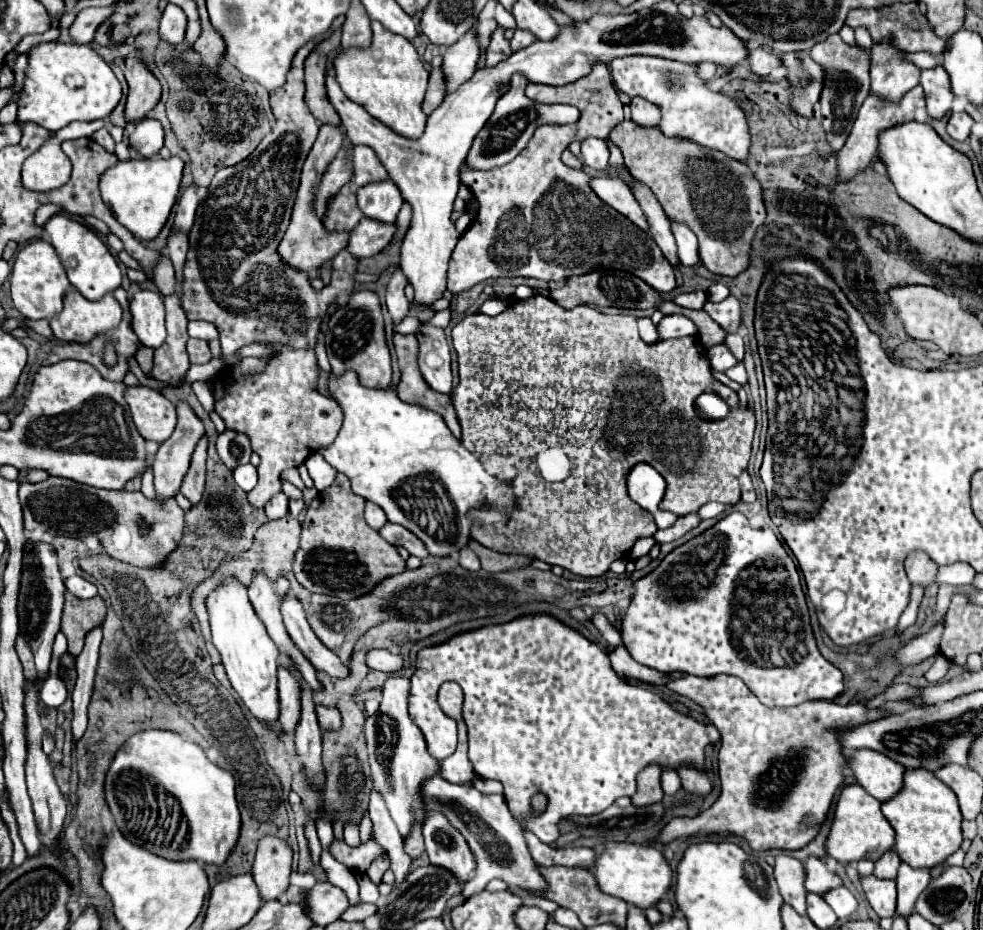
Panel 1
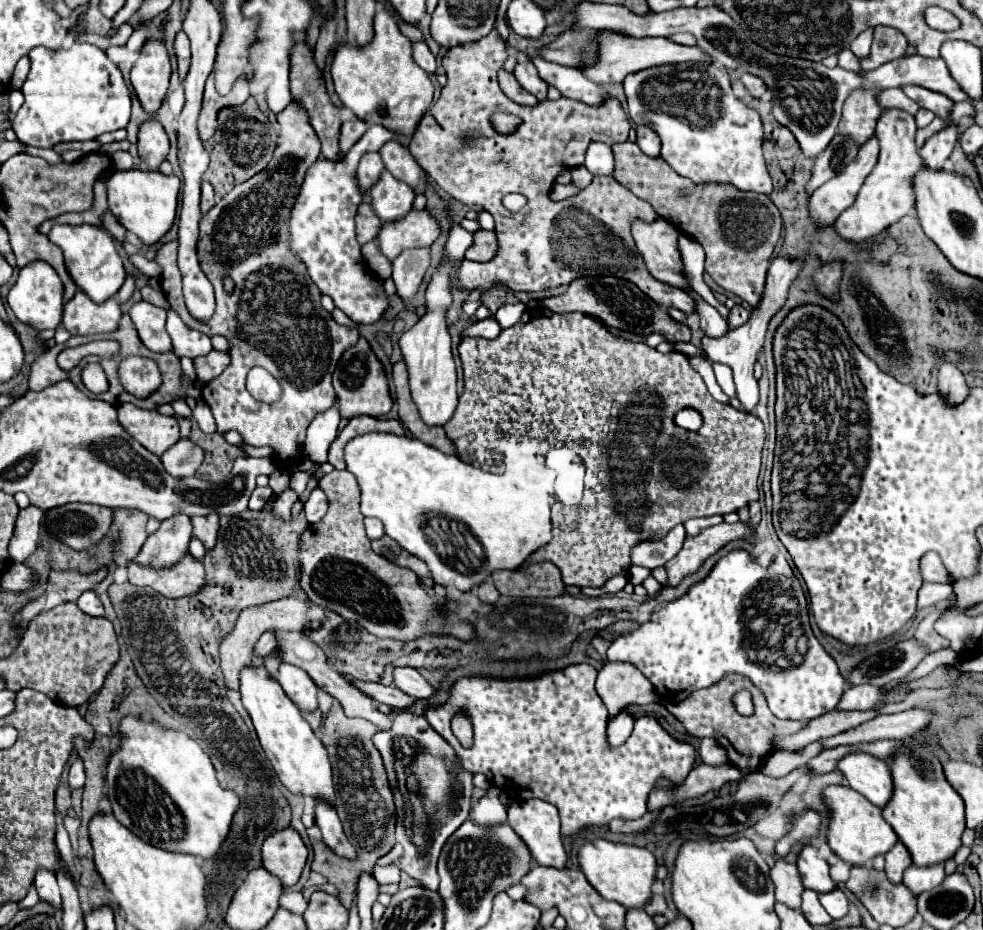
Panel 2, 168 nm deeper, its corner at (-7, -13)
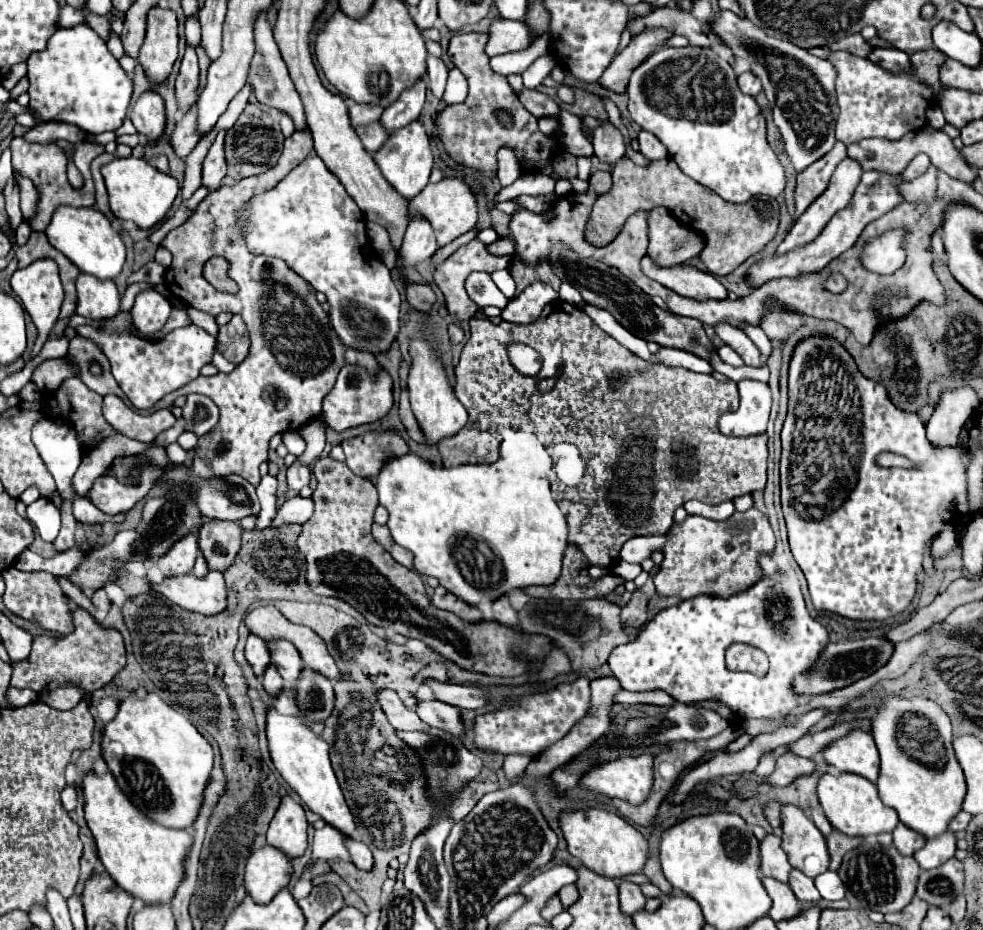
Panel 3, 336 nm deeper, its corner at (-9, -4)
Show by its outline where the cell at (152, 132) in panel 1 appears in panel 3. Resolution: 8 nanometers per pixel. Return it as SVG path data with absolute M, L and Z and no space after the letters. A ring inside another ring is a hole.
M144 92L130 108L130 120L142 134L142 138L154 144L162 136L166 126L162 96L156 92Z

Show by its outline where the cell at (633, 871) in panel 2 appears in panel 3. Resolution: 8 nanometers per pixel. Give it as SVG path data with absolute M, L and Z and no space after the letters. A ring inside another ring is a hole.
M602 808L564 810L560 812L560 828L568 842L568 852L578 858L588 870L606 878L624 878L638 874L648 856L646 838L622 816Z

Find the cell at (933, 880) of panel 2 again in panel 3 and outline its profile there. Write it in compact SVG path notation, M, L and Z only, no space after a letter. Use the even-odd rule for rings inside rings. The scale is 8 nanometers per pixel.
M946 832L934 840L928 840L926 846L914 854L914 858L918 860L922 870L930 870L934 866L944 864L948 858L954 856L954 852L956 852L956 836L952 832Z

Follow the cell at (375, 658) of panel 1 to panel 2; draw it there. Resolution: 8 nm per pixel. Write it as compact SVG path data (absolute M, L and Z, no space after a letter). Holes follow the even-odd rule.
M394 667L394 685L418 699L428 699L434 693L434 687L412 667Z

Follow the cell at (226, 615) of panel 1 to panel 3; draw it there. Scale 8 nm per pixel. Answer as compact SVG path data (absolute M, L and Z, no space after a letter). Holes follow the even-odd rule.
M274 708L268 710L266 732L268 732L270 754L272 754L274 766L284 776L284 780L298 792L304 808L310 810L312 814L318 814L326 824L336 828L340 834L352 838L356 830L356 822L336 782L334 770L330 766L328 744L320 736L316 736L298 716L282 716Z

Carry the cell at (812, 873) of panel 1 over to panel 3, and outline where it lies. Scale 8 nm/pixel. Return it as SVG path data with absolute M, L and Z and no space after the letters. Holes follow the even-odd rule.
M786 804L780 808L780 822L782 848L786 850L790 864L810 878L826 872L830 864L826 840L808 814L798 806Z

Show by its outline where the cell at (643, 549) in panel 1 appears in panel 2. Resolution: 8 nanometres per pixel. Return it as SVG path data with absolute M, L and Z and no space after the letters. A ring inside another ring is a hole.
M630 567L630 571L628 571L628 581L634 583L634 585L638 585L638 583L642 583L650 573L652 573L652 571L646 569L646 567Z

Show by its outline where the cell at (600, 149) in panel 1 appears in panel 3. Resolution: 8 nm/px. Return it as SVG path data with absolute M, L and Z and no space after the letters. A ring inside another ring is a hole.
M604 122L594 130L594 154L608 164L616 164L626 156L626 142L622 132L612 124Z

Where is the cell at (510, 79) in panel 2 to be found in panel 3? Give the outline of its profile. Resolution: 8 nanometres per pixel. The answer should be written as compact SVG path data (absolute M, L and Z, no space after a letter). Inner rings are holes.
M524 90L520 96L520 102L524 104L524 108L536 116L536 118L560 118L560 106L546 94L540 94L536 90Z

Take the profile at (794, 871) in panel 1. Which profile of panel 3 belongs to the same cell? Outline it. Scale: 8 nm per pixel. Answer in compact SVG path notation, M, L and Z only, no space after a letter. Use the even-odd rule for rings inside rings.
M766 834L760 840L760 872L780 882L788 882L790 870L788 856L780 846L780 834Z

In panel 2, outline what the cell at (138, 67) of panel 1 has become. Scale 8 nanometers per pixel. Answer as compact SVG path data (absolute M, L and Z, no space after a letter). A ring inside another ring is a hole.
M146 41L130 71L130 81L146 113L154 115L166 95L170 81L170 59L162 41Z

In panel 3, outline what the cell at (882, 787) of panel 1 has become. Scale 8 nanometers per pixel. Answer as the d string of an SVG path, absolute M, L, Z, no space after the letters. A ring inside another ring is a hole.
M850 730L850 734L830 742L830 746L822 750L822 756L840 772L860 774L870 782L878 778L880 756L872 734L866 730Z

